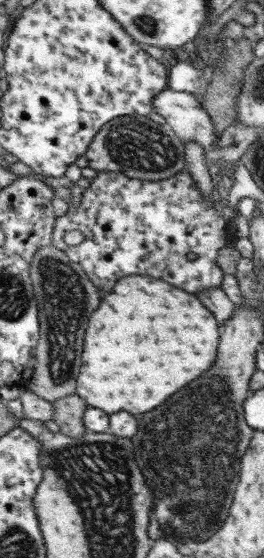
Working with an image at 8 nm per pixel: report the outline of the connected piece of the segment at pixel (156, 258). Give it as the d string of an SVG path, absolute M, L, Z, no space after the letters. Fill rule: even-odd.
M187 169L160 181L132 179L120 172L100 171L82 193L77 208L71 205L70 198L67 200L66 214L57 217L53 245L65 251L72 261L79 263L87 271L95 287L98 289L102 287L108 293L121 278L130 275L154 276L186 291L221 289L220 285L226 273L218 267L219 251L227 246L226 239L235 236L230 222L226 222L220 214L219 201L212 195L211 197L202 195L199 185L192 172ZM74 229L80 231L85 239L77 245L68 245L64 237L68 231Z

